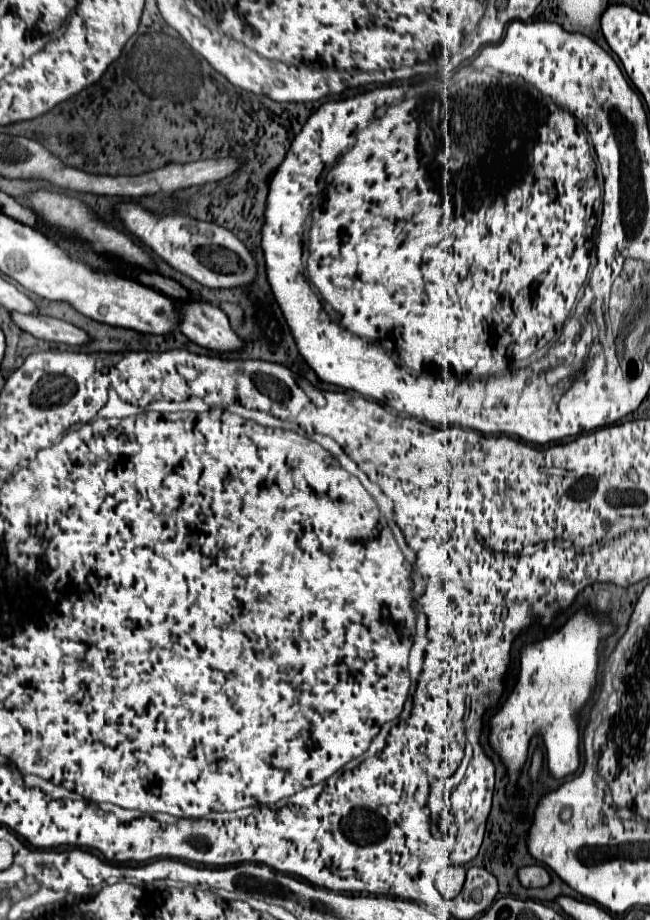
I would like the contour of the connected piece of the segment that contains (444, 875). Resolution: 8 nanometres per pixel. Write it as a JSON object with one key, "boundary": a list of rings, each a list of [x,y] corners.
{"boundary":[[[448,865],[446,869],[442,869],[436,877],[436,889],[440,891],[440,895],[444,899],[454,899],[460,889],[462,889],[462,883],[464,883],[464,867],[458,867],[458,865]]]}

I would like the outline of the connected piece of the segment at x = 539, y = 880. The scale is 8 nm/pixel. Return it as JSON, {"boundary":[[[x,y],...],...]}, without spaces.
{"boundary":[[[530,865],[530,867],[520,867],[518,869],[518,879],[522,887],[546,887],[550,883],[550,875],[544,867],[540,865]]]}

